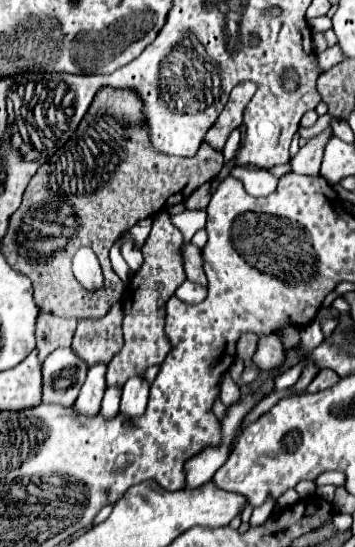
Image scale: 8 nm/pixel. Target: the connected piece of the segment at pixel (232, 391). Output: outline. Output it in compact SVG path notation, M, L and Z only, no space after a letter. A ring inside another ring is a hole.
M229 372L224 373L222 376L220 391L220 399L222 403L224 403L225 406L232 405L232 403L238 401L240 395L240 388L232 380Z

